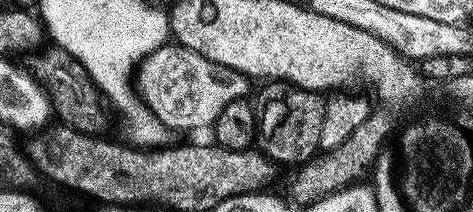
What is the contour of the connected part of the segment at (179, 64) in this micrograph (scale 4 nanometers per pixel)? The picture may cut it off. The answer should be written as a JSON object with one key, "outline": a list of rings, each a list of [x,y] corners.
{"outline":[[[179,44],[171,45],[157,47],[136,74],[137,94],[169,131],[213,129],[218,117],[230,104],[243,101],[251,95],[252,82],[244,74],[214,64]]]}

